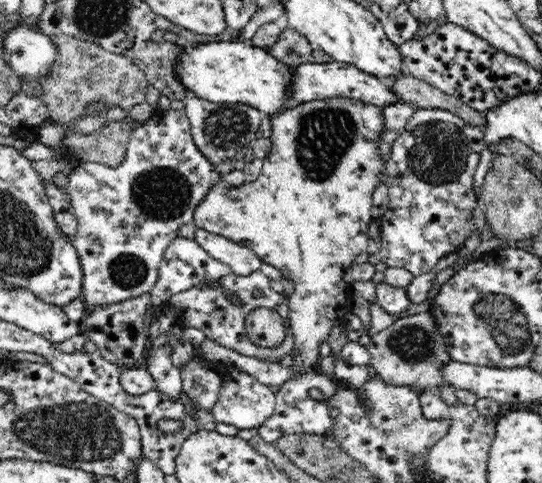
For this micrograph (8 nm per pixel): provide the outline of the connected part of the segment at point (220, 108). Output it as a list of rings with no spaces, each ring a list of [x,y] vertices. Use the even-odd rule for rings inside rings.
[[[194,95],[188,96],[184,103],[185,116],[191,123],[191,135],[200,149],[216,167],[220,166],[226,158],[234,158],[236,153],[246,147],[250,147],[256,140],[256,133],[262,122],[262,113],[247,104],[238,103],[214,103]]]

